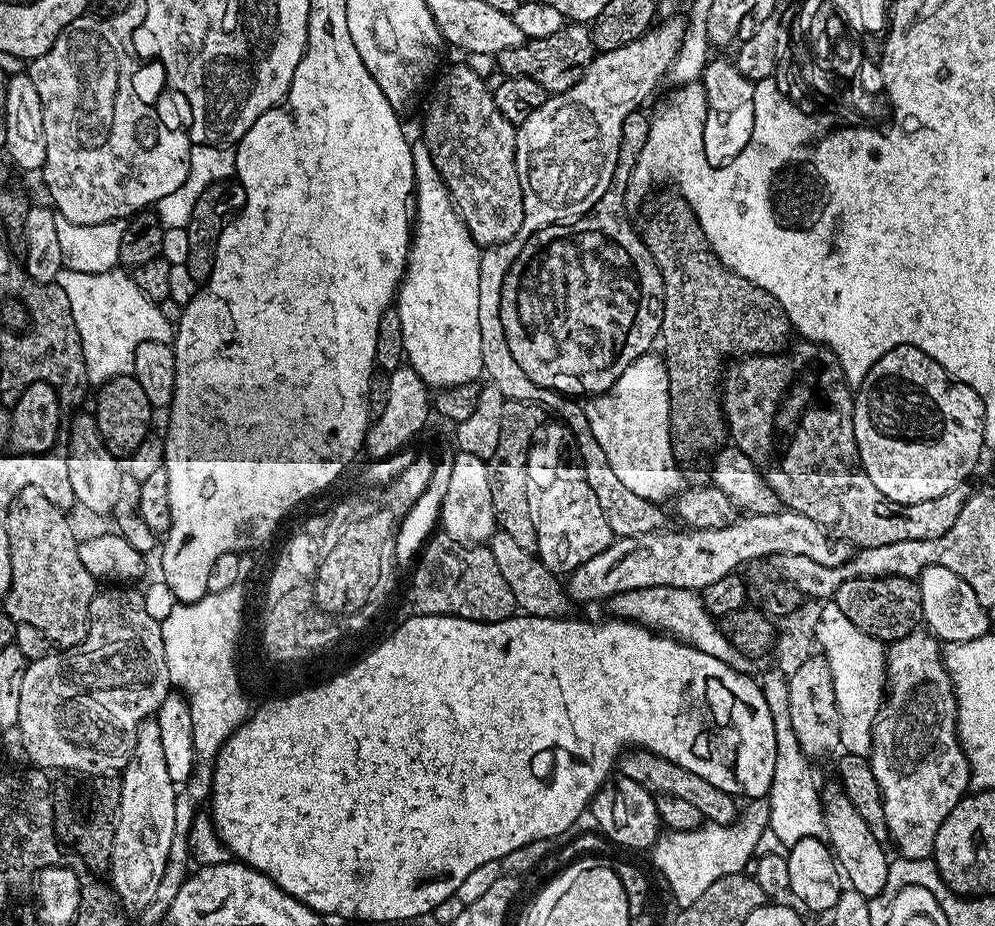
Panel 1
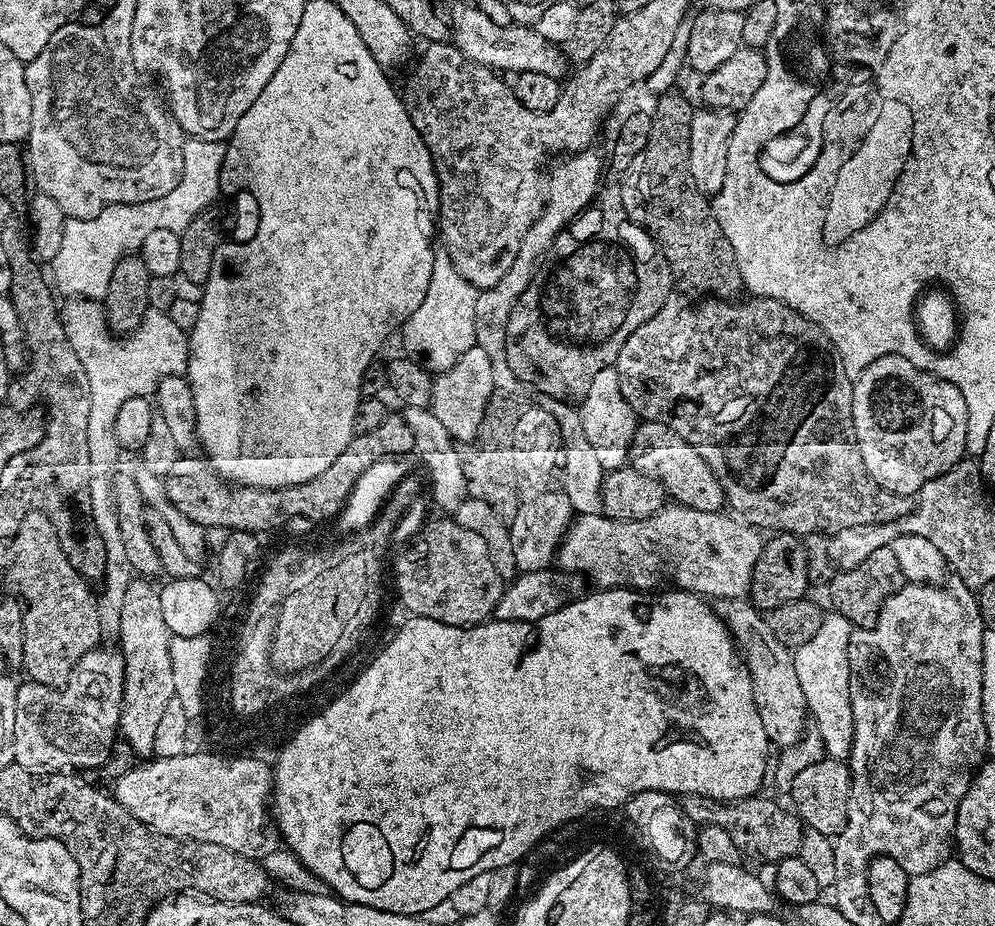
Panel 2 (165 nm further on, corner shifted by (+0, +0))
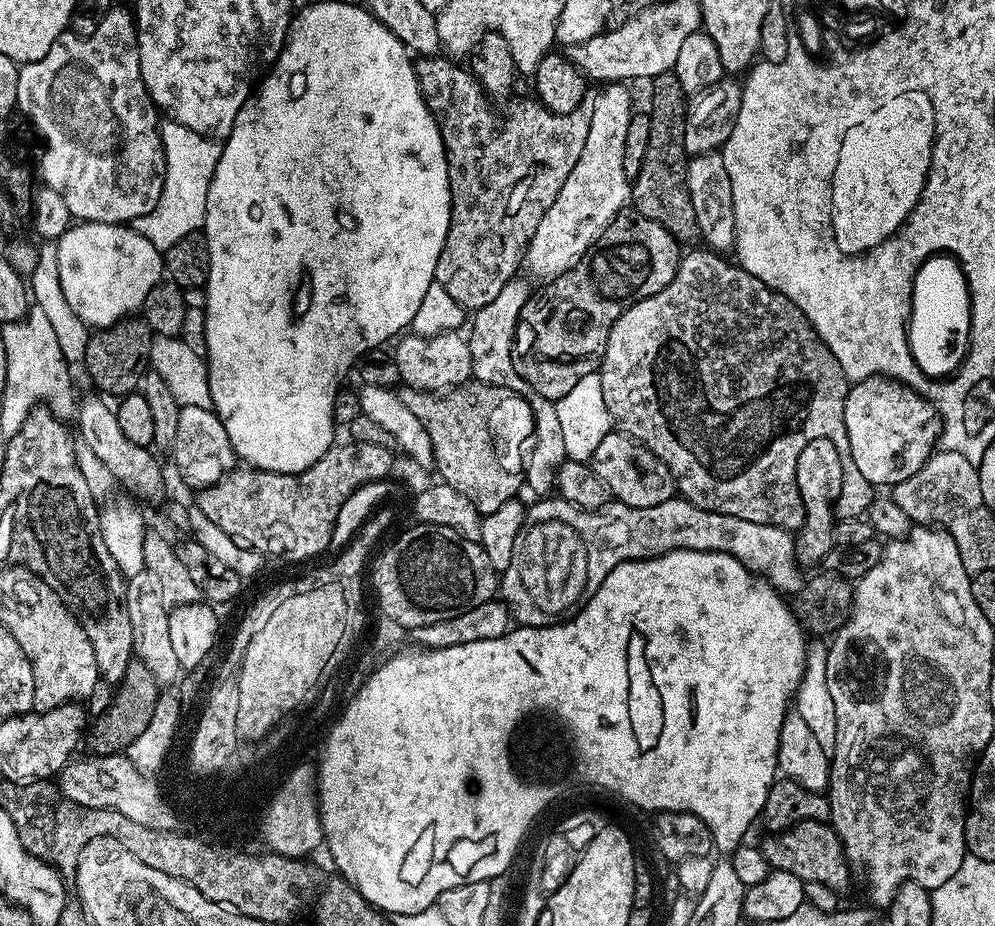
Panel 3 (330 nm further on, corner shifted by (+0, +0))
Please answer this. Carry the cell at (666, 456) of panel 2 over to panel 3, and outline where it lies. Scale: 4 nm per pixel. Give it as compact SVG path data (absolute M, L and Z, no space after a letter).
M608 432L606 438L598 442L598 450L594 450L590 467L592 473L608 487L609 497L631 508L658 506L677 495L676 479L667 466L645 444L639 444L625 432Z

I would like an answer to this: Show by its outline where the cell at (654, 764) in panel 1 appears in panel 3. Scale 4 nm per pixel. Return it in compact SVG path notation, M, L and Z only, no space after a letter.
M804 820L800 824L795 824L793 828L773 832L765 837L762 847L769 869L794 874L794 878L803 880L805 884L822 882L837 890L843 890L847 886L850 865L842 842L831 823L822 820Z

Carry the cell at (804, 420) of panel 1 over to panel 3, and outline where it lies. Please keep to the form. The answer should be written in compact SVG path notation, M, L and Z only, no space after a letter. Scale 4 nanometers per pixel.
M704 246L699 247L693 252L685 251L681 255L678 270L665 288L627 308L610 330L606 354L598 371L602 382L602 402L606 402L613 429L625 432L639 444L645 444L650 451L656 453L657 458L676 479L677 493L694 506L734 518L746 518L746 522L769 524L789 530L799 530L806 519L804 503L796 485L798 454L802 454L802 446L806 446L806 442L814 442L814 438L830 438L830 442L838 446L838 454L842 458L842 494L836 503L835 515L839 518L864 516L871 506L874 486L869 480L862 478L862 473L859 472L858 466L854 466L854 458L850 454L850 438L846 434L844 421L850 377L844 373L844 367L838 362L835 352L828 349L827 344L822 342L819 331L808 321L804 312L798 310L798 306L790 302L788 296L783 296L779 288L766 286L762 278L754 278L754 274L740 267L739 263L727 264L721 253Z

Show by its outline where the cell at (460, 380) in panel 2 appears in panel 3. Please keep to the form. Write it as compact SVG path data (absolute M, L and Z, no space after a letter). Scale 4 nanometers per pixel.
M459 331L438 332L429 336L404 334L395 341L395 344L396 365L400 384L404 388L413 388L415 392L443 394L473 379L470 346Z

